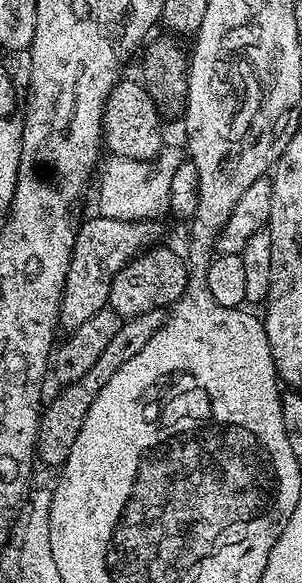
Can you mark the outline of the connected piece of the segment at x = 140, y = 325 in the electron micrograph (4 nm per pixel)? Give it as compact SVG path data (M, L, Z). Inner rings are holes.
M164 308L150 309L147 313L139 316L124 318L120 322L117 333L113 336L113 341L109 341L108 347L97 357L95 364L85 372L85 377L77 377L68 387L62 388L58 392L59 396L51 404L42 408L39 417L39 436L35 438L35 453L40 464L47 467L62 468L63 463L69 457L69 452L73 449L73 441L77 441L77 433L81 433L81 425L85 425L85 417L89 413L89 405L97 397L97 393L125 365L125 361L130 361L132 357L137 357L141 349L145 349L149 337L161 329L161 325L167 319L168 312Z

